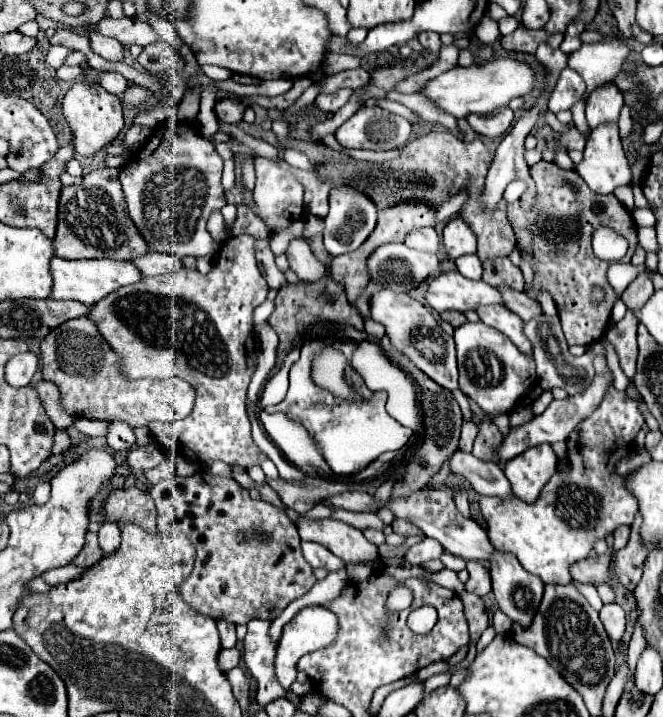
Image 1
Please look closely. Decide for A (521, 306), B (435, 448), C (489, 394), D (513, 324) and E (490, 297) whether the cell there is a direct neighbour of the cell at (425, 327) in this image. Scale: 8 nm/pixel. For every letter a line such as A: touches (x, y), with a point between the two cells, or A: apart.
A: apart
B: touches (416, 365)
C: touches (455, 350)
D: apart
E: touches (430, 306)

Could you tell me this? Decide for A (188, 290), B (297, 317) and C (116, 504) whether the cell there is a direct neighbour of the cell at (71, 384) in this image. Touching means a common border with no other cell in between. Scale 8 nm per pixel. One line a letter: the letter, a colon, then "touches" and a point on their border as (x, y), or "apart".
A: touches (146, 377)
B: apart
C: apart

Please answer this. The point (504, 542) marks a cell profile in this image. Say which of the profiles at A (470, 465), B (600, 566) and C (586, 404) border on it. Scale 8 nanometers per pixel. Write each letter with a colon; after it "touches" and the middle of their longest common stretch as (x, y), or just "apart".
A: touches (496, 496)
B: touches (575, 563)
C: touches (592, 410)

